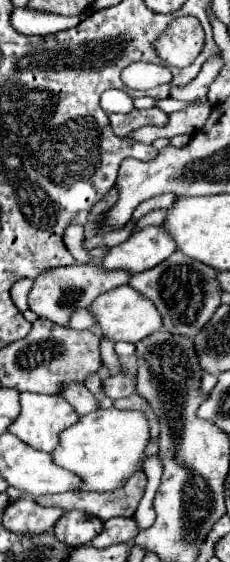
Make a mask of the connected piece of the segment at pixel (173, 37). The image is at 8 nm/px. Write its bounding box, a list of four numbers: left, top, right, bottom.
[154,17,204,67]

